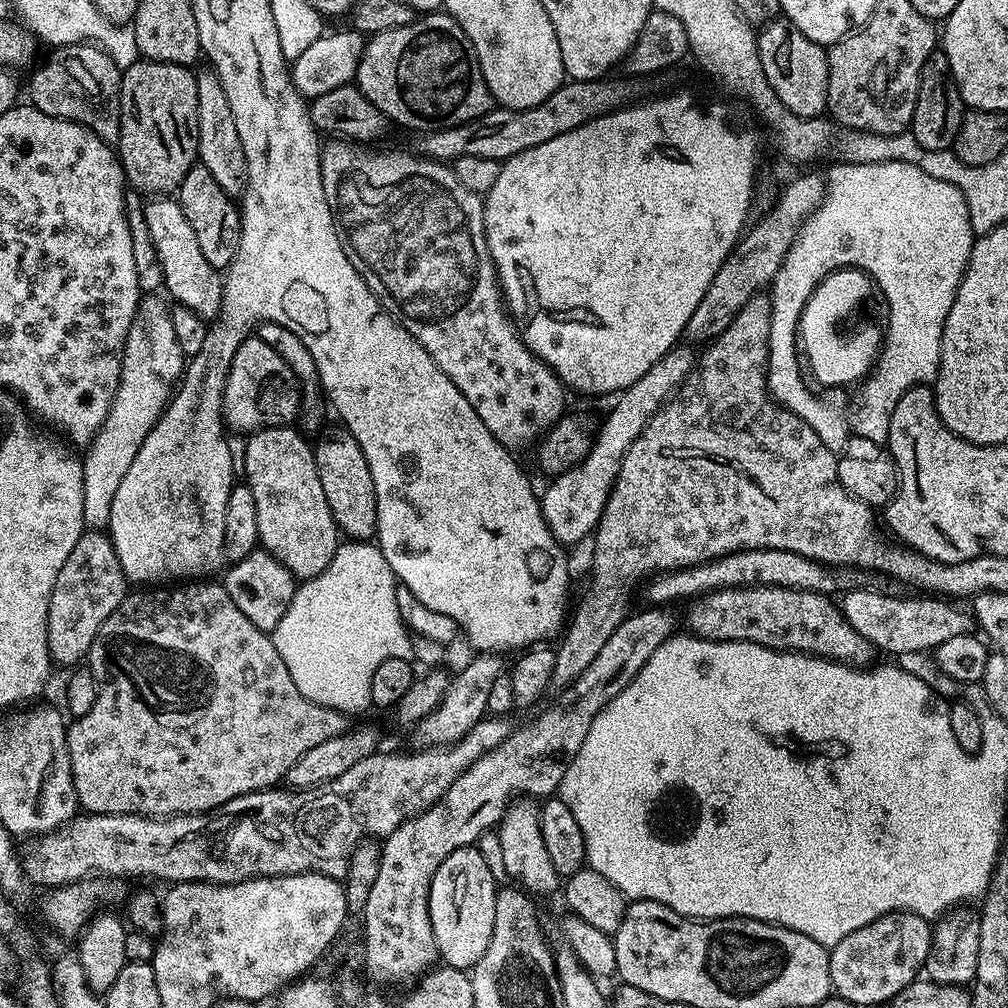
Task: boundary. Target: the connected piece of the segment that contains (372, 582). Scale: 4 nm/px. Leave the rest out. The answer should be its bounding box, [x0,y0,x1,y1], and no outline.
[271,542,414,714]

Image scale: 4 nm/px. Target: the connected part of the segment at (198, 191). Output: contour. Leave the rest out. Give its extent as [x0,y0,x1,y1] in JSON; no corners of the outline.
[178,163,242,270]

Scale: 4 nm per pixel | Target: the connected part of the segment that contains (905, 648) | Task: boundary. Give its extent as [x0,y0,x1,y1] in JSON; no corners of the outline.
[838,588,974,656]

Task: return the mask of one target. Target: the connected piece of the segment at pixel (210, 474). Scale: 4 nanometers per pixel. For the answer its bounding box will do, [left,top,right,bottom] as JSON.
[106,342,234,586]

